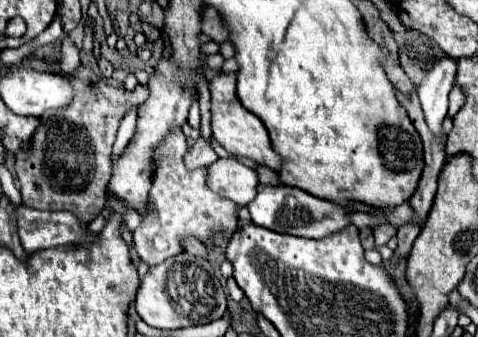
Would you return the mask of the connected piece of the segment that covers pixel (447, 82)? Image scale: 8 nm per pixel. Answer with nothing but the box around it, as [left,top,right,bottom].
[417,54,457,136]

